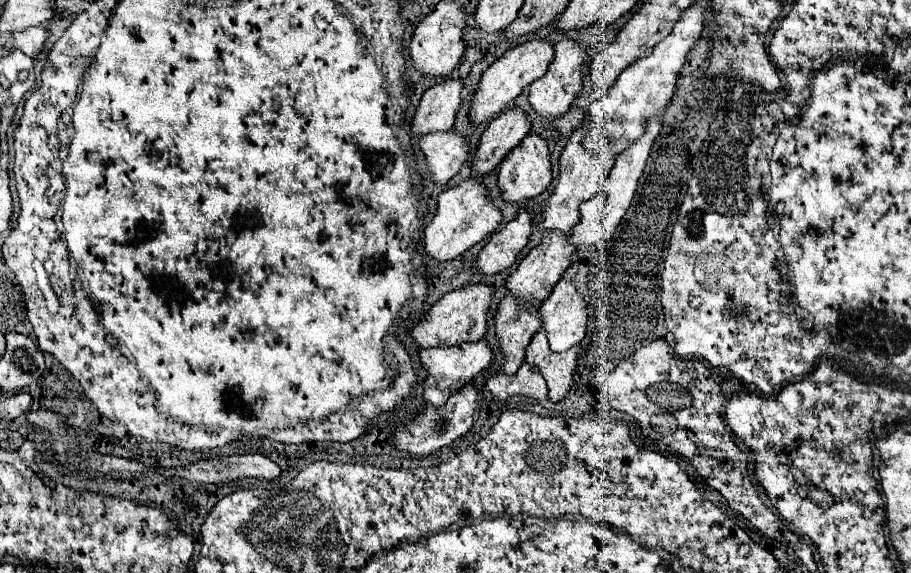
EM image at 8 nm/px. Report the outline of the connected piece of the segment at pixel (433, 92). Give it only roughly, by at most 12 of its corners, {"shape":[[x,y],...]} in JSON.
{"shape":[[462,80],[424,92],[412,132],[452,130]]}

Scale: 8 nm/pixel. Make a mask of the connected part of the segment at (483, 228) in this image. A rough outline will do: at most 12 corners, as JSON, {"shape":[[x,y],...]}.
{"shape":[[480,182],[438,196],[424,250],[448,262],[498,228]]}

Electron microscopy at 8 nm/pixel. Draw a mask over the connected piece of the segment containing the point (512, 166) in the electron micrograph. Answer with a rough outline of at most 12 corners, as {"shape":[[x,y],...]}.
{"shape":[[528,134],[500,164],[502,200],[520,204],[552,182],[546,140]]}

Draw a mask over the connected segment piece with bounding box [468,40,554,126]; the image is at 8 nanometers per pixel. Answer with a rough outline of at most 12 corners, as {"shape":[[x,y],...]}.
{"shape":[[532,40],[482,74],[468,112],[486,124],[542,74],[554,46]]}

